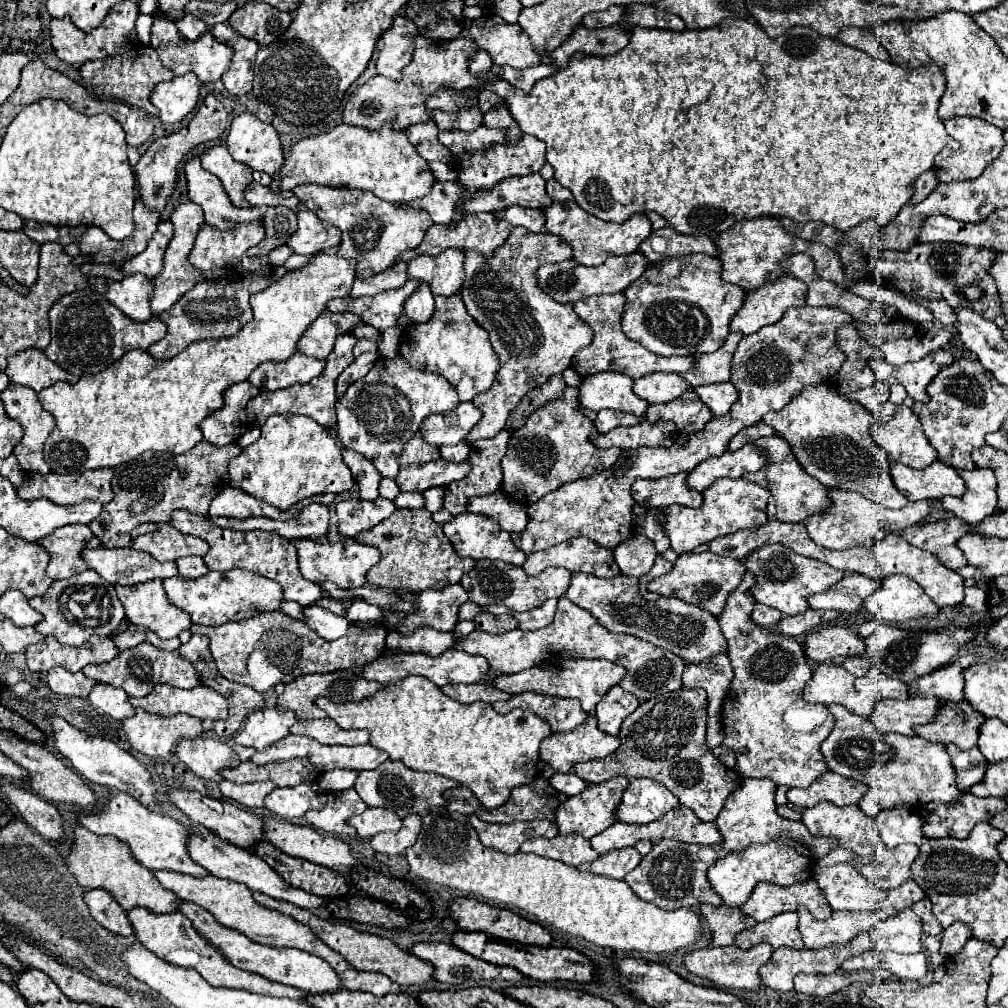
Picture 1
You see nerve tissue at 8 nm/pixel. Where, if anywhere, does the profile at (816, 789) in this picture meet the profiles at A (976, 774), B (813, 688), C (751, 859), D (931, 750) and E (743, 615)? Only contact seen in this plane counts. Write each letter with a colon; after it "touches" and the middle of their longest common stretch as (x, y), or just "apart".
A: apart
B: apart
C: apart
D: touches (847, 777)
E: touches (811, 783)

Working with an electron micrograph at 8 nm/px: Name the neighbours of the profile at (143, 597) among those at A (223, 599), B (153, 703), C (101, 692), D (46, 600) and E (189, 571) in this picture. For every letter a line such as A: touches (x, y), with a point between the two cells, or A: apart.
A: touches (174, 604)
B: apart
C: apart
D: touches (120, 602)
E: apart

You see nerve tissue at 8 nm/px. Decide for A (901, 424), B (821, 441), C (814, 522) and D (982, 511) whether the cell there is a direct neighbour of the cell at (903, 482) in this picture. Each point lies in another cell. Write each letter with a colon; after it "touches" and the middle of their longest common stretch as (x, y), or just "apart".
A: touches (912, 466)
B: touches (894, 484)
C: touches (920, 500)
D: touches (956, 495)

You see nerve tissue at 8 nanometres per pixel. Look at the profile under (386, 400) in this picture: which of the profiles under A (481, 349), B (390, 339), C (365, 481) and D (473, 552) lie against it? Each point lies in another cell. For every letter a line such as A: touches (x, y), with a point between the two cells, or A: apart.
A: touches (432, 372)
B: touches (389, 357)
C: touches (364, 457)
D: apart

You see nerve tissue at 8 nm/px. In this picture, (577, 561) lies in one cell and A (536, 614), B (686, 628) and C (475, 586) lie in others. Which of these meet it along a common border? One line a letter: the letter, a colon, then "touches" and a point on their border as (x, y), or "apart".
A: apart
B: touches (596, 576)
C: touches (546, 568)

